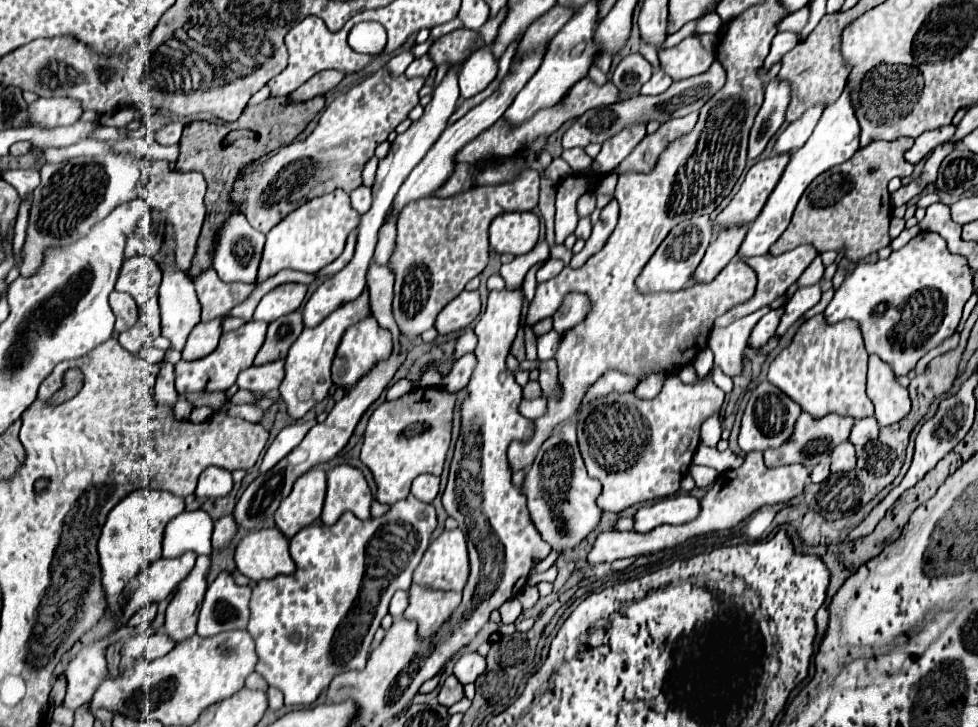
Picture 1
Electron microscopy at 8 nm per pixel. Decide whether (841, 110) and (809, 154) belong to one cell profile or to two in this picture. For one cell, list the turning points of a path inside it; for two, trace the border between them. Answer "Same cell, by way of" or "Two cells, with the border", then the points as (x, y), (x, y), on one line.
Same cell, by way of (836, 126)

